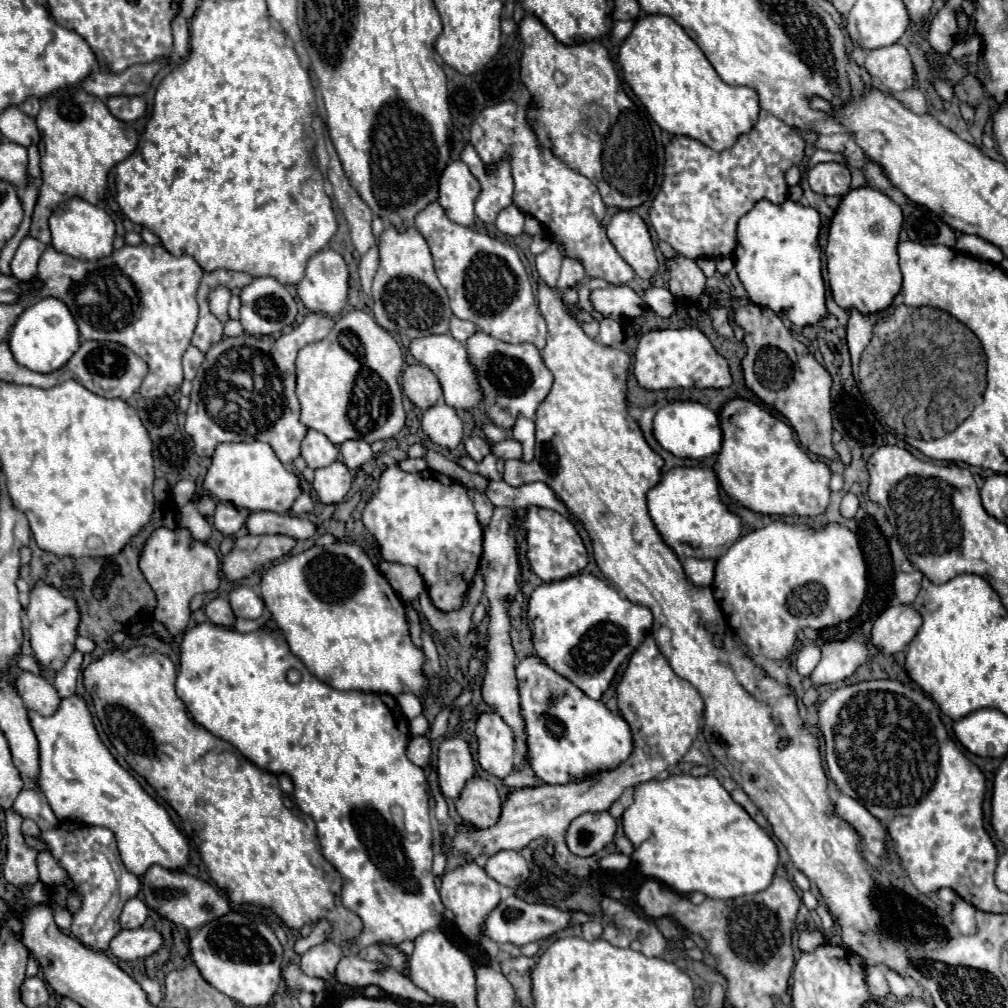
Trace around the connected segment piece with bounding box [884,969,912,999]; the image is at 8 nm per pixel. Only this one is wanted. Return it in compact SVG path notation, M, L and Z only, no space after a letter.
M886 969L886 981L888 981L888 987L890 987L890 993L896 997L896 999L904 999L904 997L908 997L910 993L912 993L912 987L910 987L910 983L904 979L904 977L900 977L896 971L890 971L890 969Z

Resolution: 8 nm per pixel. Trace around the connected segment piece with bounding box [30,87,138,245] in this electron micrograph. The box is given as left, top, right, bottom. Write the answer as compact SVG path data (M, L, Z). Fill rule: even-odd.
M64 87L44 97L40 113L36 115L36 127L42 135L42 185L32 213L30 237L48 245L48 217L52 209L60 201L68 201L68 197L82 197L96 205L106 191L108 171L132 155L138 143L138 133L130 123L116 119L104 101L80 87Z

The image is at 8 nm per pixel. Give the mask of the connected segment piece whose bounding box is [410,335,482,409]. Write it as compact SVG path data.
M428 335L428 337L412 339L410 353L418 363L426 365L438 377L442 391L444 391L444 399L450 407L472 409L472 407L480 405L482 397L480 397L480 391L476 385L476 373L474 373L472 365L468 363L468 355L466 355L464 345L460 341L456 341L452 335Z

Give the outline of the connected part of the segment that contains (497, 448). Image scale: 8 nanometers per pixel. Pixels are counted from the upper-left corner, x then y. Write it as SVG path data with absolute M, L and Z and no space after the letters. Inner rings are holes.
M504 439L498 443L492 443L492 453L500 459L522 459L522 443L516 439Z

